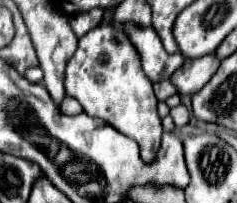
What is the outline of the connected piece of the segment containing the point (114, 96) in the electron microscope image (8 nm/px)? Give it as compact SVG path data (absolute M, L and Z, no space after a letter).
M111 25L91 29L79 39L77 51L65 67L65 93L75 97L83 111L91 117L101 117L119 133L135 139L141 147L141 159L151 163L161 145L161 119L157 115L157 99L153 83L141 69L141 57L127 35L115 31Z

